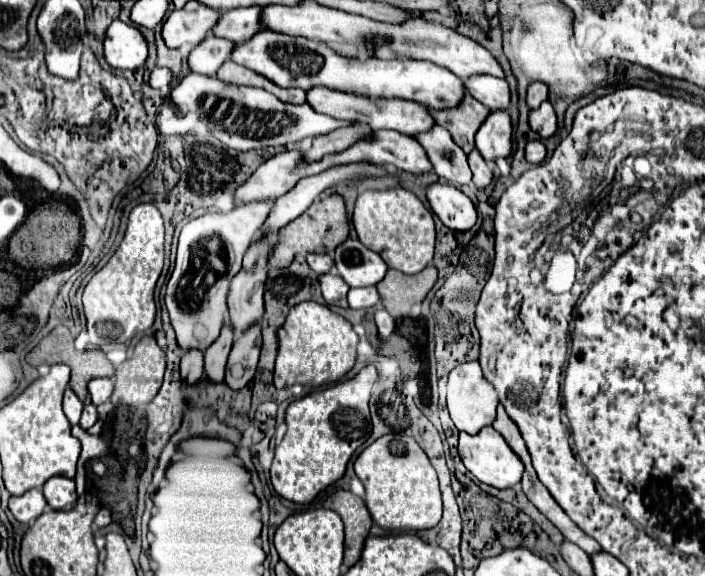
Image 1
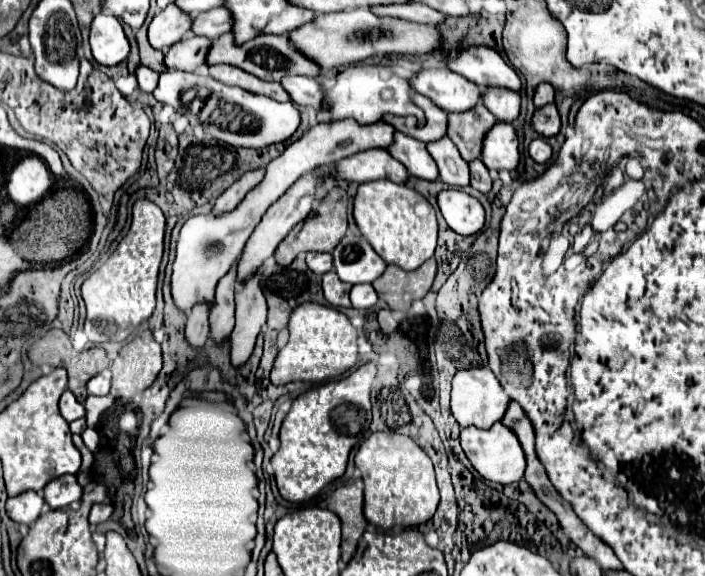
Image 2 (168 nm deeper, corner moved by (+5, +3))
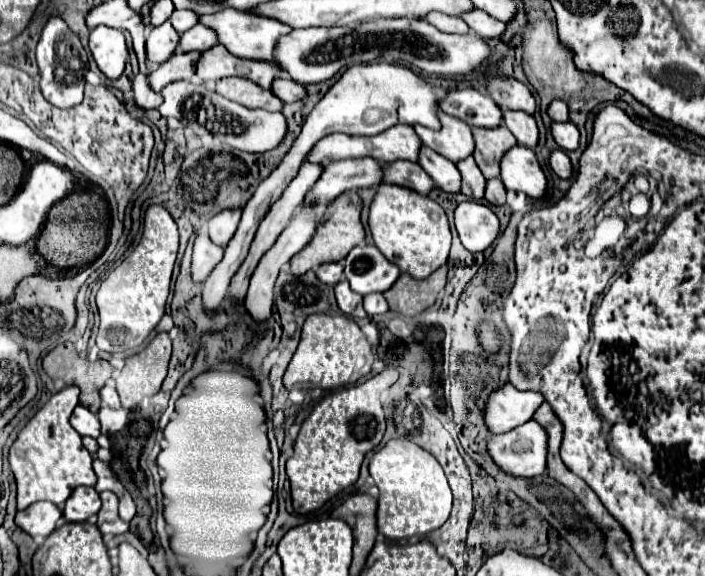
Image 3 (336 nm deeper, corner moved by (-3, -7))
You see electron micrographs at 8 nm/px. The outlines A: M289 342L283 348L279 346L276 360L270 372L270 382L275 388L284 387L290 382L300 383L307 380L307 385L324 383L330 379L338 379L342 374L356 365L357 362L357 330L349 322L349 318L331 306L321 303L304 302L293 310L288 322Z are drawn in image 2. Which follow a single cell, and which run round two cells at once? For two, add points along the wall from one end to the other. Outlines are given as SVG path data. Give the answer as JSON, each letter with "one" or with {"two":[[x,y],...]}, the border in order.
{"A":"one"}

